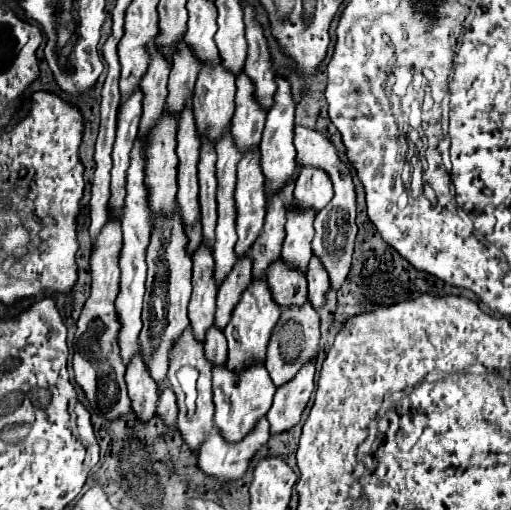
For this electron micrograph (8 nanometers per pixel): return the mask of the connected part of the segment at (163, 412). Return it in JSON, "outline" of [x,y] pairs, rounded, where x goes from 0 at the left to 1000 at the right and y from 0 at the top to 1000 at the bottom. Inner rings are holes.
{"outline":[[[319,763],[319,771],[311,775],[307,818],[319,822],[319,829],[327,837],[339,837],[342,833],[342,822],[346,822],[346,790],[342,790],[342,771],[335,763]]]}

